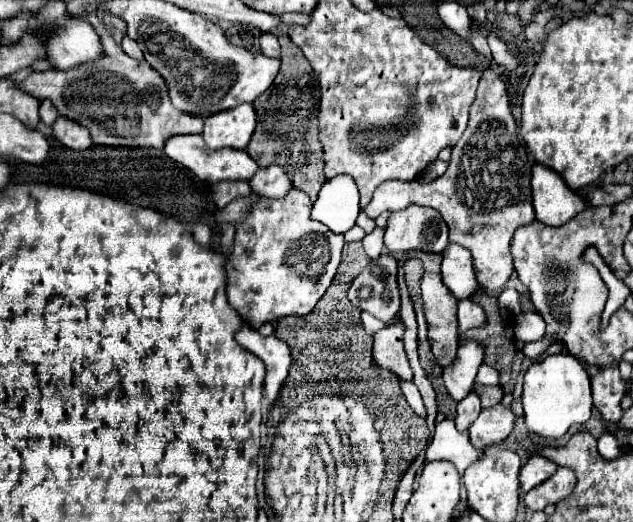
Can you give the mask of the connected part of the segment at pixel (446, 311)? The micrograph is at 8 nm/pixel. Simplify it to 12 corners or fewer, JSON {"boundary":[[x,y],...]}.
{"boundary":[[424,254],[428,338],[444,368],[458,350],[458,300],[442,282],[442,254]]}

